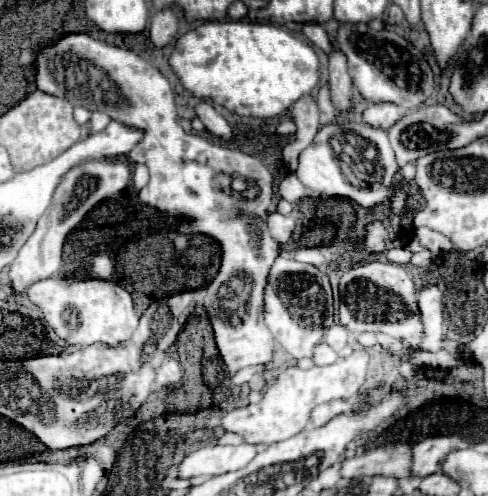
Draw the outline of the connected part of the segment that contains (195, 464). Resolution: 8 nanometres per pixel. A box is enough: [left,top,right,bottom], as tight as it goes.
[165,444,273,478]

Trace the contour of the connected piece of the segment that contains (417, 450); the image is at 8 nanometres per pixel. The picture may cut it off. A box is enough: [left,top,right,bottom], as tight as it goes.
[412,435,461,478]

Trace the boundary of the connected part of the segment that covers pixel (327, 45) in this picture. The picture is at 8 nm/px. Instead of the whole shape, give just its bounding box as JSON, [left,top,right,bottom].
[303,24,335,54]

